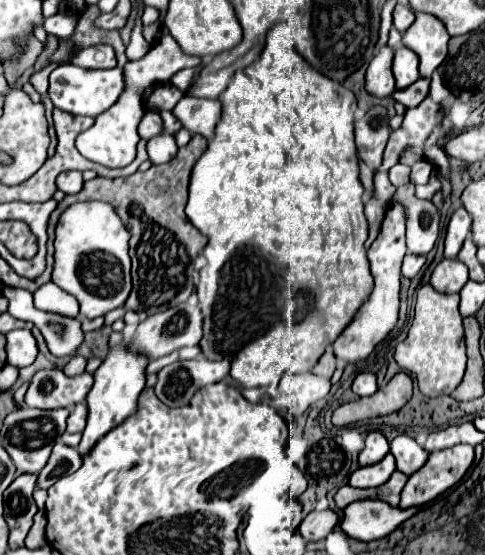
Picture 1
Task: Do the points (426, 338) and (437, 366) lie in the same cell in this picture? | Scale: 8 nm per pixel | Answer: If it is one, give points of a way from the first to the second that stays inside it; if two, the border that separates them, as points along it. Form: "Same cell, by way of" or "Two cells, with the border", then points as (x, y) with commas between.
Same cell, by way of (434, 352)

